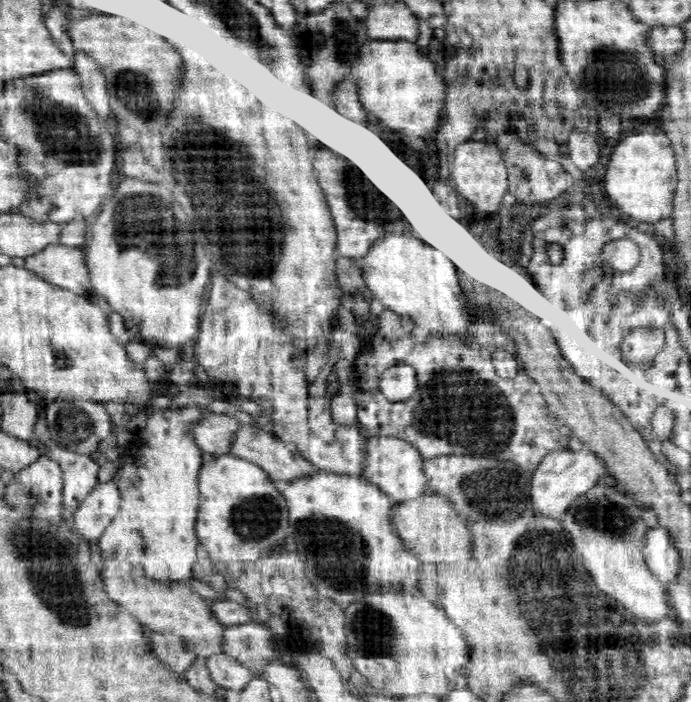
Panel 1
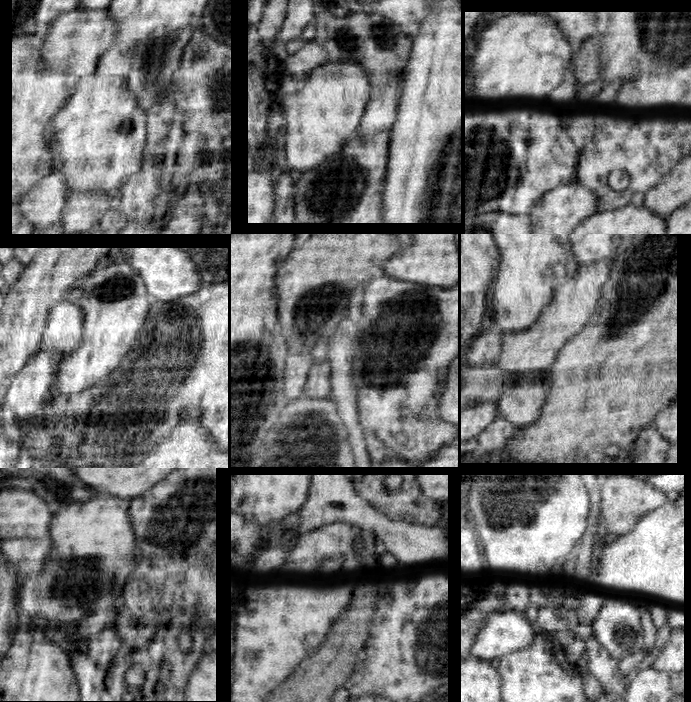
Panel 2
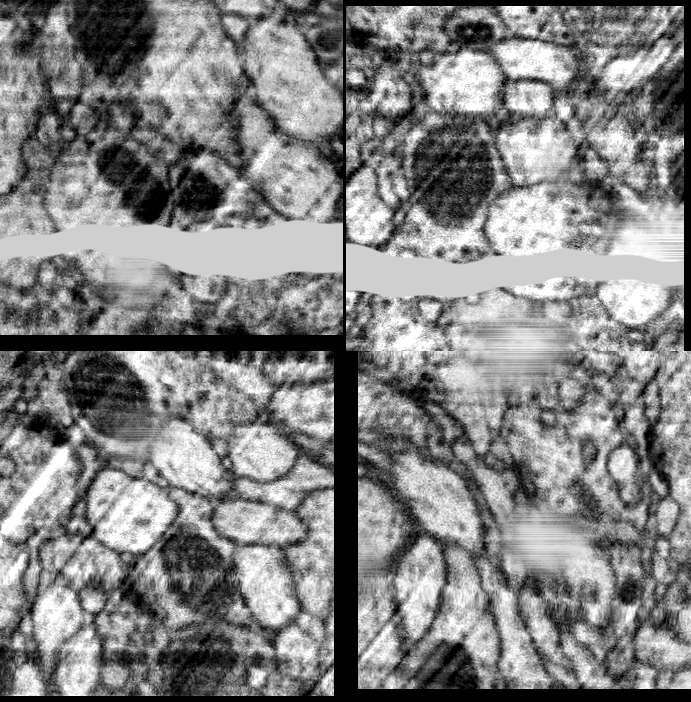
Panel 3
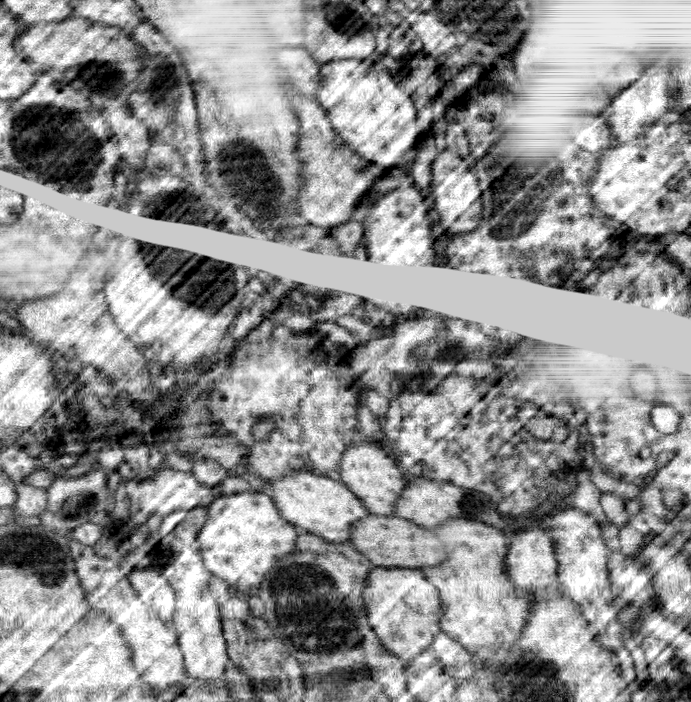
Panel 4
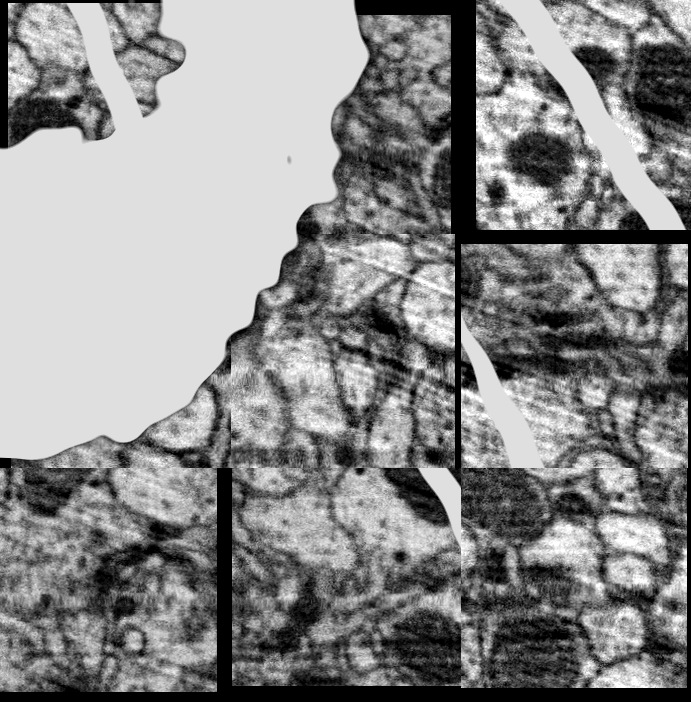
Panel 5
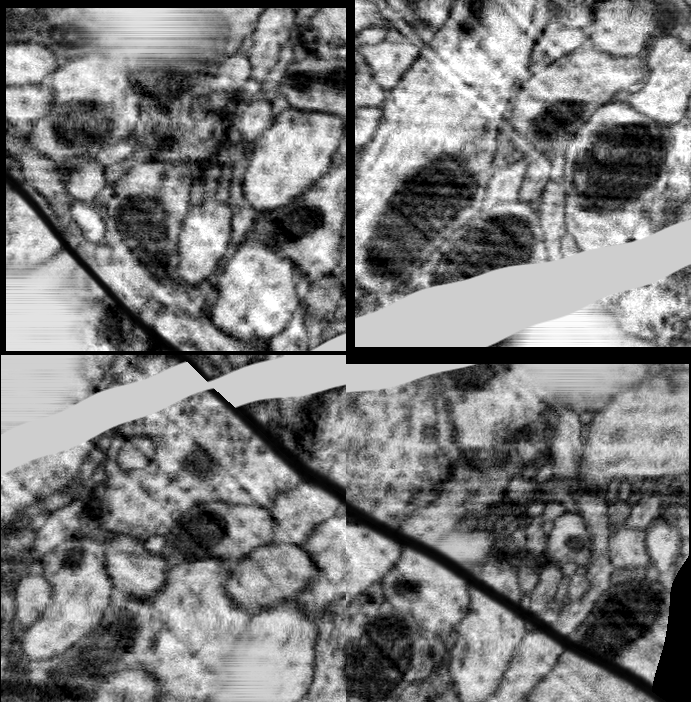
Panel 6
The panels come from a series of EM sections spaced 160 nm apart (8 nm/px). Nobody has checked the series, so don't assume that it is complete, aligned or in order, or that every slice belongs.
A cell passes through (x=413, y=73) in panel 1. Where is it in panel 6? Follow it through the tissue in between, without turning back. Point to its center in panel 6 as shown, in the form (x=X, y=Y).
(x=285, y=158)

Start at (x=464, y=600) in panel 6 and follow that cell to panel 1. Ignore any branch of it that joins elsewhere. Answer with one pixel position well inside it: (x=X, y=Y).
(x=243, y=516)

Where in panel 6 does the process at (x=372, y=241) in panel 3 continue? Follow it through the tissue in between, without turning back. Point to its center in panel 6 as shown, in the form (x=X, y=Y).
(x=203, y=234)

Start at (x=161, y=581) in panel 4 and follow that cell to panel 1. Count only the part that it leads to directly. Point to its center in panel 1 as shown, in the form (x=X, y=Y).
(x=94, y=517)

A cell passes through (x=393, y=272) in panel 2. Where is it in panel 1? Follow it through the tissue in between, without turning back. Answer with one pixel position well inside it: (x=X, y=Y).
(x=20, y=46)

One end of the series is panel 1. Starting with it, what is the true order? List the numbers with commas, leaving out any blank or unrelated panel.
1, 2, 6, 4, 5, 3

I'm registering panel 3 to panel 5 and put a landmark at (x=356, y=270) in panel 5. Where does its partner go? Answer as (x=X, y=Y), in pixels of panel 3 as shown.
(x=55, y=470)

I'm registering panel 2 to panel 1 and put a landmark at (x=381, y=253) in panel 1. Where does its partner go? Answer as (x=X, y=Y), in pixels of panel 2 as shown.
(x=534, y=45)

